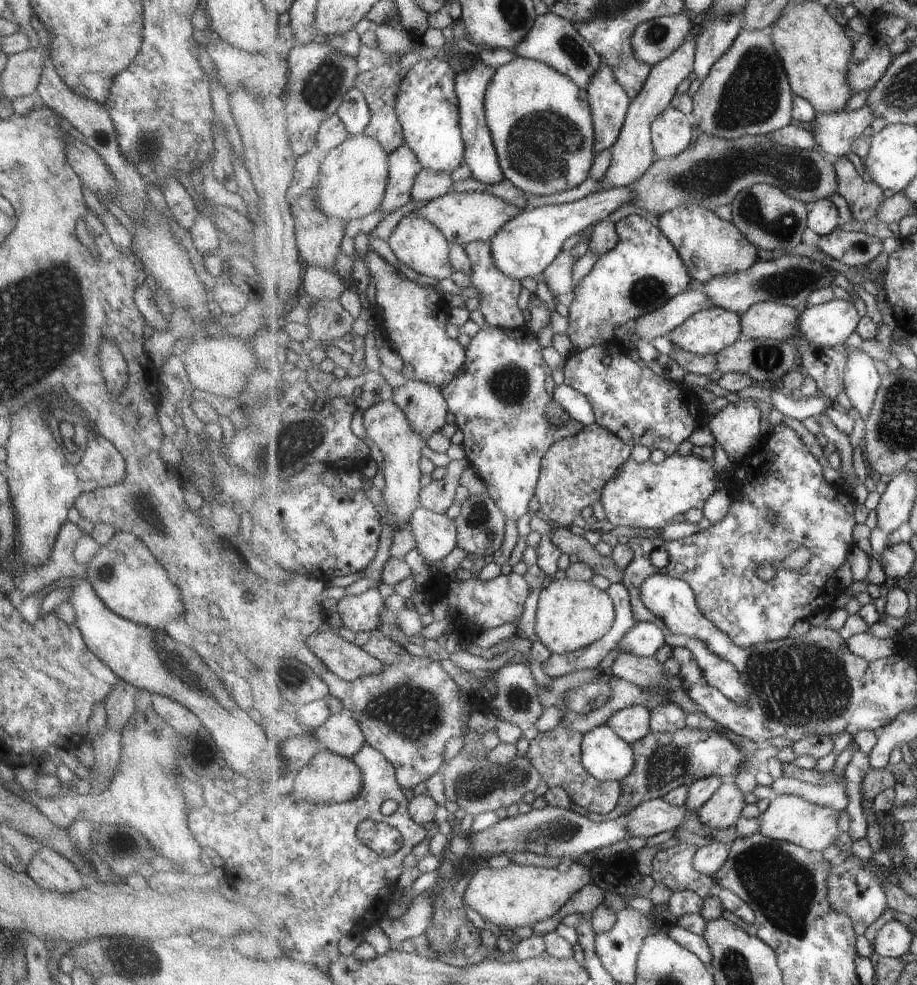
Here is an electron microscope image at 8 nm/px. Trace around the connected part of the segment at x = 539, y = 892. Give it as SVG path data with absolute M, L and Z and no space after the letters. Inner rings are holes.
M574 862L568 866L569 869L565 871L561 869L561 865L535 868L509 863L502 869L491 869L483 864L475 866L465 892L465 904L505 933L511 933L513 929L523 926L534 928L537 923L555 916L583 886L594 882L590 867Z

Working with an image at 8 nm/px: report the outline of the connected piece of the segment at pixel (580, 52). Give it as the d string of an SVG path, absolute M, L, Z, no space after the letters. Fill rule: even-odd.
M549 11L538 16L529 36L525 36L525 40L519 44L519 48L515 52L520 57L546 62L557 72L564 73L571 80L575 80L575 84L583 90L587 90L593 82L593 76L597 76L601 72L601 64L604 63L602 57L585 40L572 20L567 20Z

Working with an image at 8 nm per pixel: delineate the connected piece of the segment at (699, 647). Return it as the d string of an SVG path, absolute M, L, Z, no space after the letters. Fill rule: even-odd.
M783 423L777 424L777 426L775 426L767 436L765 436L765 439L759 447L756 448L750 455L745 456L745 459L735 462L733 470L734 476L732 487L734 489L734 496L729 514L727 514L721 522L713 523L709 529L703 530L702 532L697 532L697 534L693 534L693 536L687 536L686 538L681 538L679 540L663 540L663 538L630 538L627 546L633 548L635 558L633 562L631 562L631 564L624 569L623 584L625 588L629 590L629 603L631 604L631 608L633 608L633 616L637 618L637 621L651 622L651 624L659 626L659 628L663 630L665 644L668 644L674 648L682 647L687 648L687 650L691 650L691 654L697 658L697 664L699 664L702 675L707 682L709 682L713 688L717 688L717 690L723 692L727 698L731 698L733 702L737 702L739 706L747 706L747 702L749 702L750 698L750 690L747 690L747 686L745 686L745 682L743 682L743 678L741 678L741 674L739 674L739 670L737 670L734 664L731 664L731 662L728 662L725 658L721 658L721 656L711 652L703 640L693 638L693 636L687 636L687 634L675 634L675 632L671 632L660 617L653 615L653 612L647 609L647 606L644 604L644 598L640 595L641 588L644 587L644 584L649 577L660 573L669 574L669 576L673 576L673 578L685 580L685 582L693 588L693 592L696 593L697 605L701 610L701 613L705 617L708 617L709 620L717 626L717 629L720 629L722 632L725 632L727 636L731 637L734 644L737 644L737 646L741 646L742 648L753 647L755 644L769 642L769 640L775 641L785 639L787 636L794 635L793 626L795 626L797 622L804 620L807 621L808 618L811 618L811 616L822 609L831 611L834 601L840 596L841 586L839 580L837 579L837 570L845 564L845 561L847 561L847 556L851 553L853 548L853 530L855 530L855 526L857 526L854 516L856 502L852 498L850 492L841 489L837 485L829 484L829 482L823 478L823 466L821 466L821 462L819 462L819 460L811 454L811 450L807 448L807 444L805 444L805 442L803 442L803 438L799 436L799 432L797 432L797 430L793 430L791 426L785 426ZM801 546L805 546L805 548L809 548L809 550L813 552L813 560L809 562L809 566L807 566L803 572L795 572L795 570L778 568L775 572L775 576L773 576L773 578L768 582L763 582L763 580L757 576L757 565L759 563L762 563L763 561L769 561L770 563L779 561L782 562L785 558L787 558L787 556L789 556L789 554L791 554L791 552L795 552L795 550L797 550L797 548L801 548ZM659 548L663 548L667 554L669 554L669 564L667 564L664 569L659 569L653 566L653 564L651 564L651 558L649 558L650 554Z

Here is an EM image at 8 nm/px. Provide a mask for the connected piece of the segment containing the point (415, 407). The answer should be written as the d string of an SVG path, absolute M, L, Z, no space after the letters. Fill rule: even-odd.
M383 368L383 378L395 388L393 400L405 411L413 430L428 442L447 424L449 414L443 390L433 384L411 380L402 372Z

